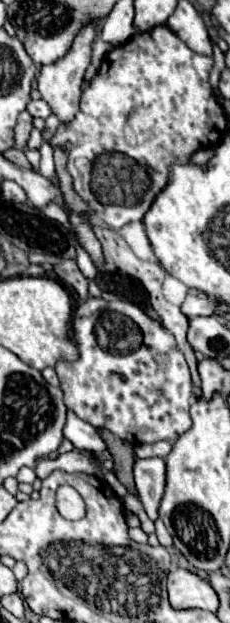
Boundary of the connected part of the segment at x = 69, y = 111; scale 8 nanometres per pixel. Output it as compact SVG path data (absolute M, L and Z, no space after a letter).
M91 20L85 26L81 26L81 30L77 32L77 38L73 40L73 46L69 48L69 54L65 54L65 58L59 58L57 62L49 64L49 66L41 66L39 76L37 76L37 90L41 92L43 100L49 102L49 106L53 108L53 112L63 120L69 122L73 120L77 106L79 106L79 96L81 96L81 82L85 76L87 66L91 64L91 50L93 50L93 42L97 40L101 32L101 24L99 20Z

